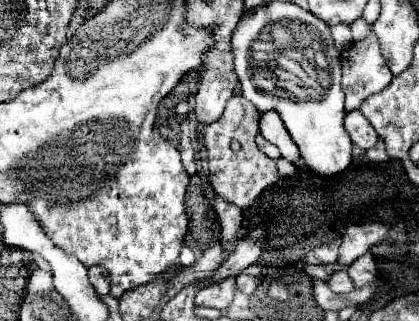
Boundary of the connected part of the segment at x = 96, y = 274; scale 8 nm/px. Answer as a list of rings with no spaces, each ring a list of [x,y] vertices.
[[[101,266],[89,268],[89,280],[99,296],[109,294],[109,274],[105,274],[105,270],[101,270]]]

